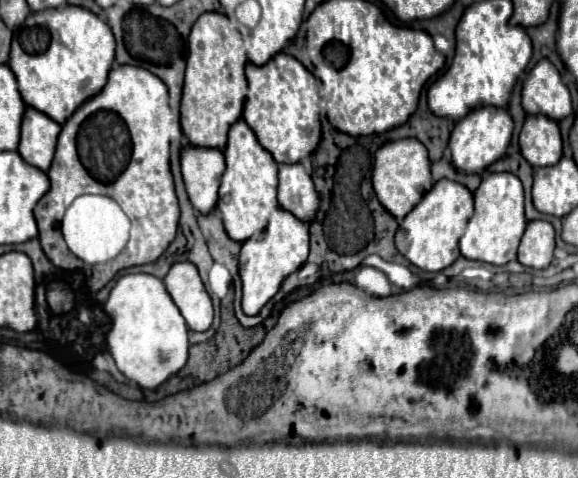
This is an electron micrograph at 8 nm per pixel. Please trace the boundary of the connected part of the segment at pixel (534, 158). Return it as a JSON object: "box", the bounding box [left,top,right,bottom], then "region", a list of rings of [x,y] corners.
{"box":[520,115,562,167],"region":[[[528,115],[520,131],[520,151],[532,167],[556,165],[562,157],[562,137],[556,121],[542,115]]]}

